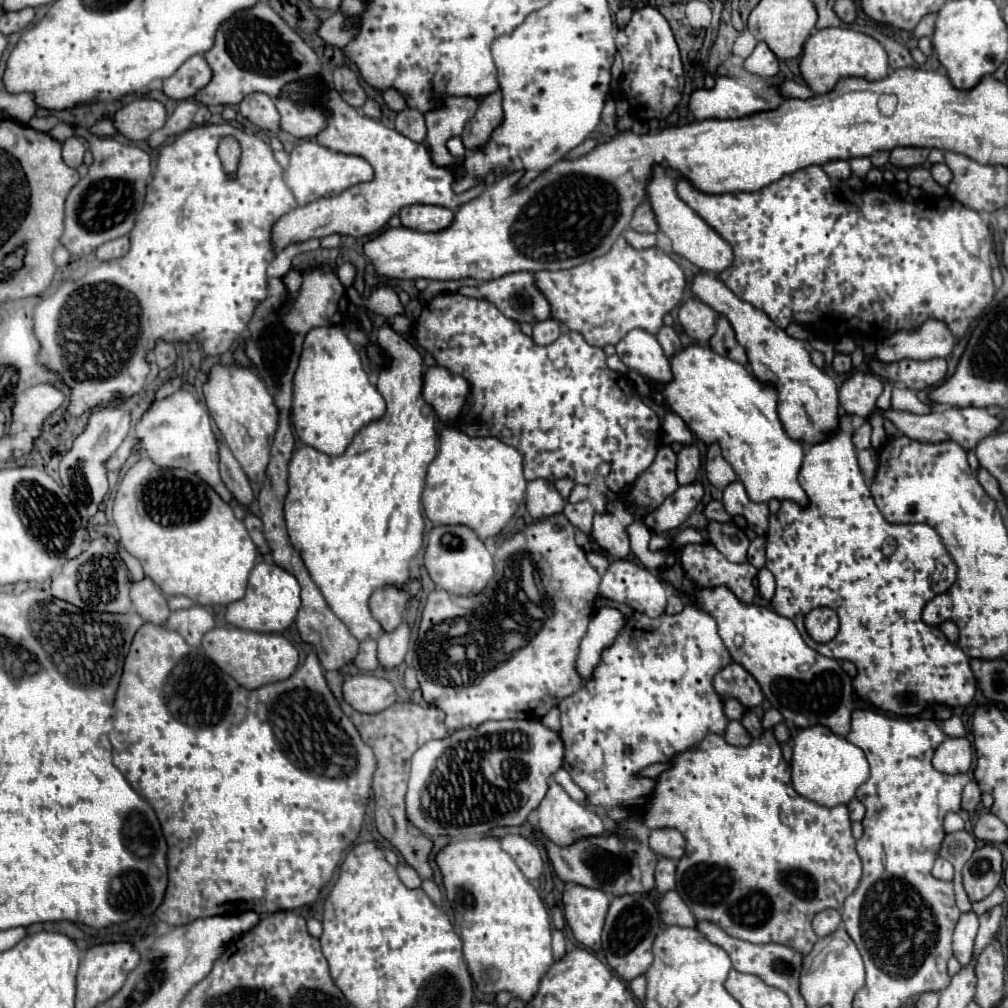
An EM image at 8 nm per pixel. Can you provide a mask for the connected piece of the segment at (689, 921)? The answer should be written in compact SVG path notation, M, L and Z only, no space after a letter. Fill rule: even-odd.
M669 890L661 904L659 904L659 912L661 912L661 920L671 926L671 924L679 924L679 926L695 926L695 916L691 914L691 910L687 908L687 904L683 902L683 898L675 892Z

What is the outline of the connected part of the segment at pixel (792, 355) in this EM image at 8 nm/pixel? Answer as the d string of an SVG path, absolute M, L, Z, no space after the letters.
M699 272L693 278L693 294L709 304L715 312L725 316L735 328L737 342L745 348L749 366L759 376L759 380L771 380L775 388L779 388L779 418L787 428L789 436L795 440L803 440L805 444L815 444L829 436L839 424L839 402L837 402L837 386L825 370L817 368L811 362L809 350L803 340L791 338L783 328L775 326L763 310L753 308L751 304L739 300L719 278Z

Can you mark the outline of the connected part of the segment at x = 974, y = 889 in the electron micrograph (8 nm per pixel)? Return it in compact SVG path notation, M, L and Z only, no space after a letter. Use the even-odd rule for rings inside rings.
M993 844L975 850L971 860L963 866L963 886L973 902L983 900L1003 878L1003 856Z

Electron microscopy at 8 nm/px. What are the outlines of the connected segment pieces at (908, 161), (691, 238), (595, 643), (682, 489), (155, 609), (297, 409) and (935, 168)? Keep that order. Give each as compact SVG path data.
M893 148L891 150L891 164L899 168L907 166L921 166L927 162L929 150L927 148Z
M659 164L653 166L651 178L647 182L647 198L649 198L649 204L653 208L655 220L659 224L659 230L663 230L671 238L675 254L687 258L689 262L693 262L701 270L713 272L713 274L719 274L719 272L723 272L725 268L731 266L733 250L731 250L729 242L723 240L689 204L685 204L677 196L671 174L663 166L659 166Z
M599 608L597 614L593 616L589 630L581 642L581 652L579 652L579 676L583 680L591 678L591 668L599 664L599 652L615 640L619 634L619 628L623 628L625 618L619 610L615 608Z
M693 482L687 486L679 486L675 494L671 494L655 512L645 516L645 524L651 532L669 532L679 528L687 516L697 508L703 498L701 482Z
M145 578L143 582L135 582L131 586L131 600L137 614L145 622L151 622L155 626L165 626L167 618L171 616L171 610L167 606L167 596L149 578Z
M341 326L313 328L307 334L293 380L291 414L297 436L329 456L341 456L363 426L385 414L385 400L369 382L359 354Z
M933 164L931 166L931 174L935 176L935 180L943 186L947 186L951 182L951 170L947 168L947 164Z

